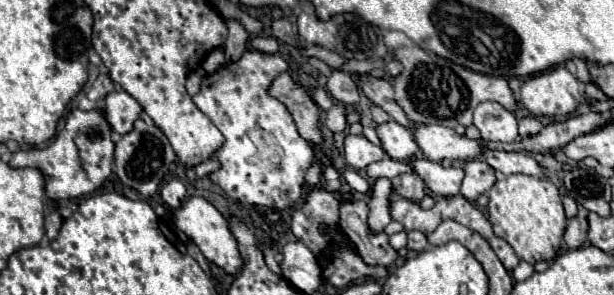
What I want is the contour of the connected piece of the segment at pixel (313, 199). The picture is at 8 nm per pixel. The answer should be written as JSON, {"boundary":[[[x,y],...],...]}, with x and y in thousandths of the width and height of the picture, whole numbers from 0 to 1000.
{"boundary":[[[507,647],[500,661],[497,695],[480,715],[477,749],[474,749],[474,783],[513,864],[523,864],[536,831],[536,803],[520,783],[520,763],[523,756],[549,763],[552,702],[555,702],[555,681],[542,654]]]}

